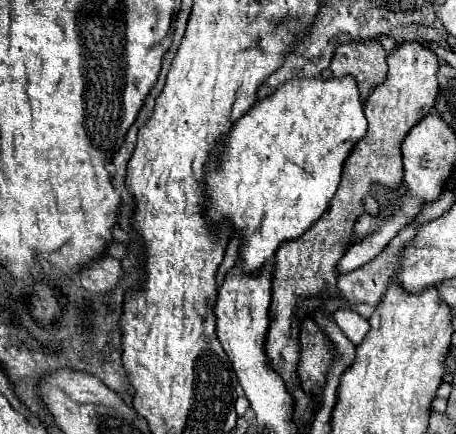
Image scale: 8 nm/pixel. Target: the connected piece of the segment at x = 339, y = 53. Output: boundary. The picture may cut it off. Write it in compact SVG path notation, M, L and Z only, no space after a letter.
M375 39L351 41L335 49L331 71L335 77L347 77L347 75L355 77L359 95L365 101L369 91L375 85L383 83L383 77L387 75L385 57L387 51Z

